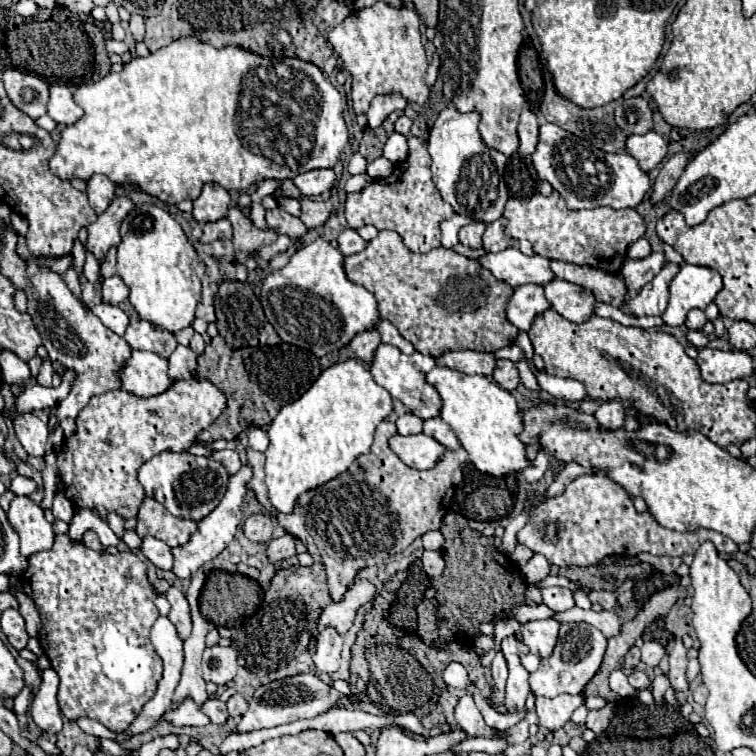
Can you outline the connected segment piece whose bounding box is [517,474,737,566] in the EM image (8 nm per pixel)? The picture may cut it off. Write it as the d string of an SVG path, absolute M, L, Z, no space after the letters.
M585 474L575 478L561 496L557 498L543 498L543 496L533 496L529 506L531 510L531 518L529 522L517 532L517 540L519 544L525 544L527 548L531 548L537 554L543 554L549 564L555 566L591 566L591 564L599 564L601 558L607 556L635 556L639 552L649 552L655 556L685 556L685 554L695 554L697 548L703 542L713 542L717 552L723 554L735 554L737 552L737 544L713 530L697 530L697 532L675 532L669 528L663 528L649 510L645 512L637 512L633 506L631 496L613 480L609 480L603 474Z

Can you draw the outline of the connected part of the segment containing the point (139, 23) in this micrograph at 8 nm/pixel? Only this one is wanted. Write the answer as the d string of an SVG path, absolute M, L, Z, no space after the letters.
M133 14L131 20L129 20L129 28L131 28L133 40L135 40L135 42L141 42L143 36L145 36L145 20L143 20L139 14Z

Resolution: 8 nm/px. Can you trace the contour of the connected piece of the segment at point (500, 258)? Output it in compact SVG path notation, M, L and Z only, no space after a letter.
M507 248L497 254L487 254L485 258L477 260L481 266L493 272L497 280L511 284L513 288L523 284L549 284L555 276L549 268L549 258L543 256L525 256L517 248Z

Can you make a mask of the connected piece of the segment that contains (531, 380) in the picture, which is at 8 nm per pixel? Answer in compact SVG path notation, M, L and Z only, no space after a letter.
M517 362L517 368L519 368L519 374L521 374L521 382L527 390L539 390L539 384L537 384L537 378L535 374L531 372L531 368L527 366L527 362Z

